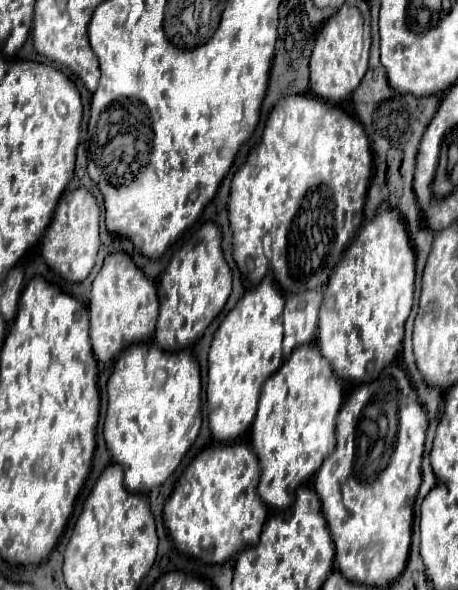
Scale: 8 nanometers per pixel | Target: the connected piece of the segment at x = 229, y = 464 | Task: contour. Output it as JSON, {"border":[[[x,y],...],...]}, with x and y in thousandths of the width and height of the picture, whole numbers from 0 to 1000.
{"border":[[[522,747],[448,758],[413,785],[356,863],[356,880],[382,927],[448,954],[491,954],[531,927],[561,924],[583,880],[583,859],[561,839],[566,815],[570,788],[539,751]]]}

